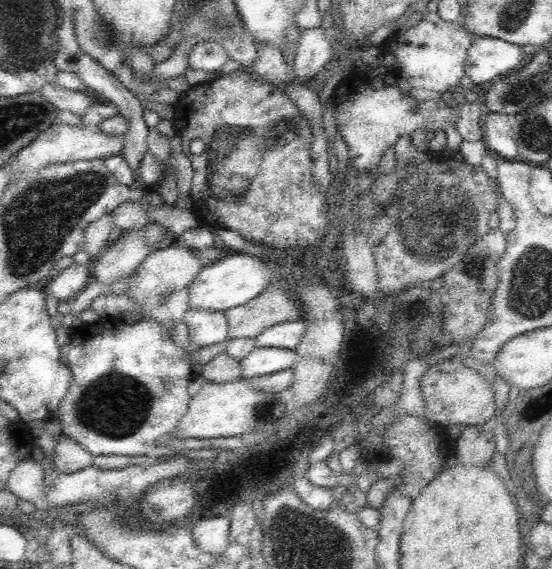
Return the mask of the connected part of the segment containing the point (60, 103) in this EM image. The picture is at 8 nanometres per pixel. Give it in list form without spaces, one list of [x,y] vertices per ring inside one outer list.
[[[49,83],[40,91],[43,97],[59,110],[67,110],[82,116],[90,105],[98,102],[97,94],[92,91],[69,91],[57,83]]]

